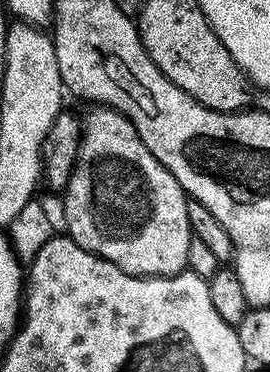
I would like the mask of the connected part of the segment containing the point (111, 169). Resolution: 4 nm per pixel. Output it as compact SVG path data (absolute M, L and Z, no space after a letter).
M97 105L92 108L88 115L82 118L82 137L80 140L80 151L76 157L76 163L72 169L72 174L68 178L68 185L63 191L62 199L65 206L65 224L67 226L67 237L75 240L84 250L89 250L92 254L97 254L99 258L105 258L110 264L122 268L122 272L133 274L139 278L165 278L175 274L185 273L188 264L188 253L193 235L191 226L187 220L187 202L183 188L178 184L178 180L168 169L160 163L153 154L139 152L140 154L124 154L124 134L135 135L134 124L126 116L122 116L117 110L110 110L106 106Z

